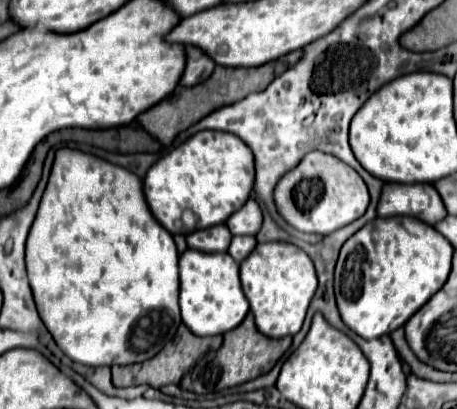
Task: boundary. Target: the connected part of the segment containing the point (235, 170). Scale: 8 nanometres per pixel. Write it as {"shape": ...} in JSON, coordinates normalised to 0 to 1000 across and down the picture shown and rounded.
{"shape":[[[440,320],[383,359],[374,374],[357,379],[322,418],[313,438],[313,472],[330,521],[348,545],[379,575],[405,575],[414,570],[396,545],[405,511],[418,511],[431,526],[427,560],[453,560],[492,545],[492,535],[545,487],[554,433],[554,374],[523,335],[479,320]]]}

